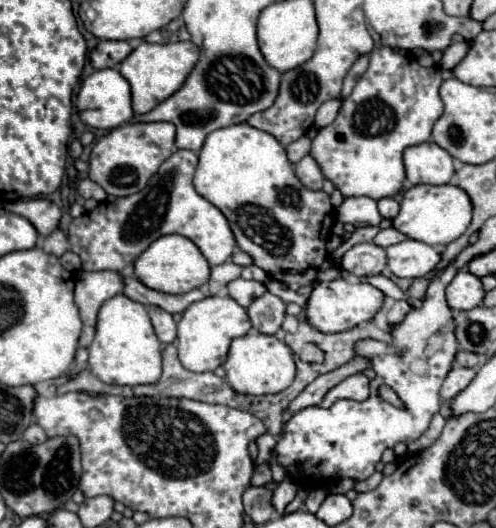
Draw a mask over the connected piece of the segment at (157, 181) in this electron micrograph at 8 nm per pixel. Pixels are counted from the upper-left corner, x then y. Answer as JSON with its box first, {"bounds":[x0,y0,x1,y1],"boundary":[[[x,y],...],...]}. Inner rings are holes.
{"bounds":[69,150,237,270],"boundary":[[[177,150],[159,166],[159,172],[151,176],[143,192],[113,202],[99,202],[95,210],[73,218],[69,226],[69,244],[71,250],[81,256],[83,270],[121,270],[133,264],[151,242],[165,234],[181,234],[189,238],[197,244],[211,266],[229,260],[237,244],[221,210],[199,196],[193,188],[197,162],[195,152]]]}

